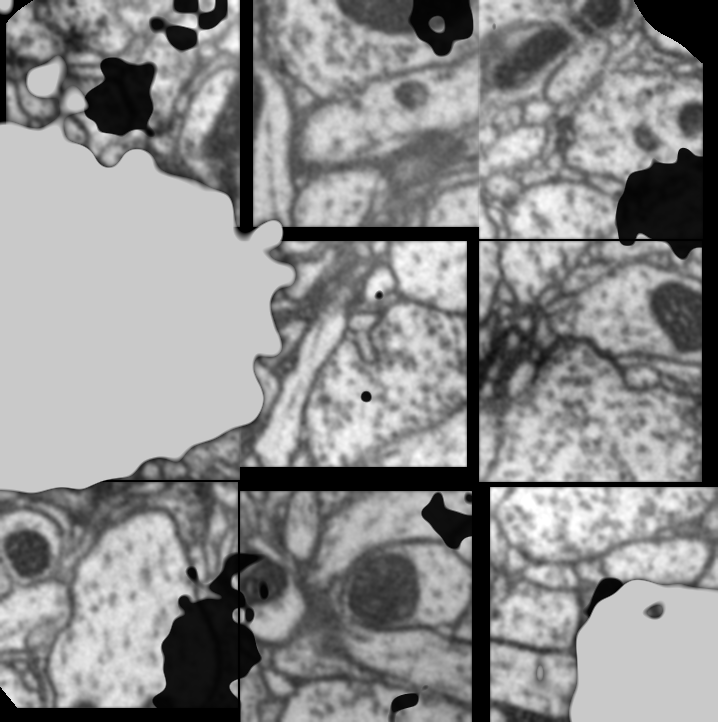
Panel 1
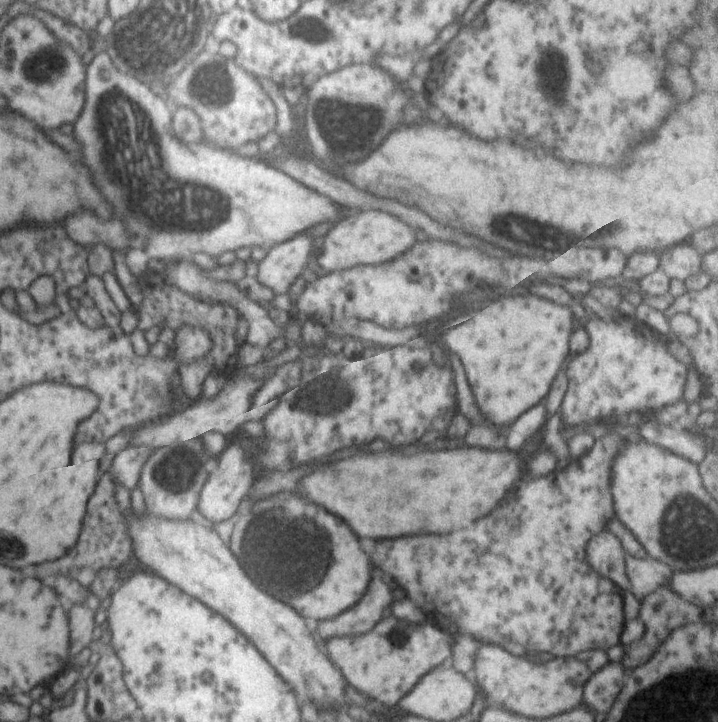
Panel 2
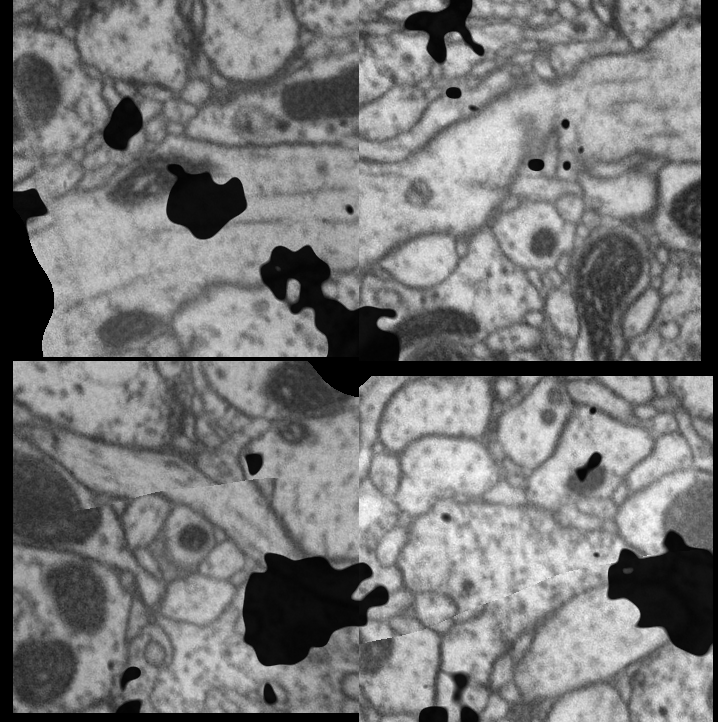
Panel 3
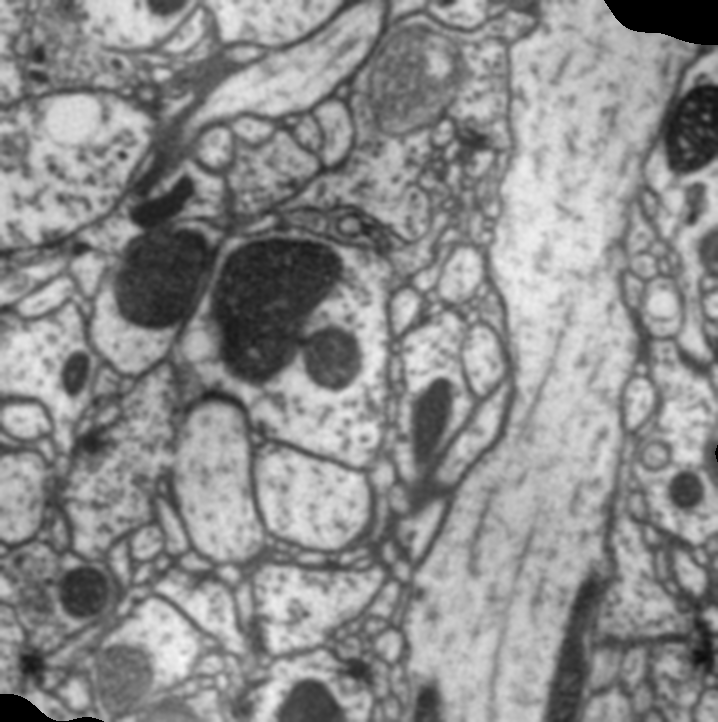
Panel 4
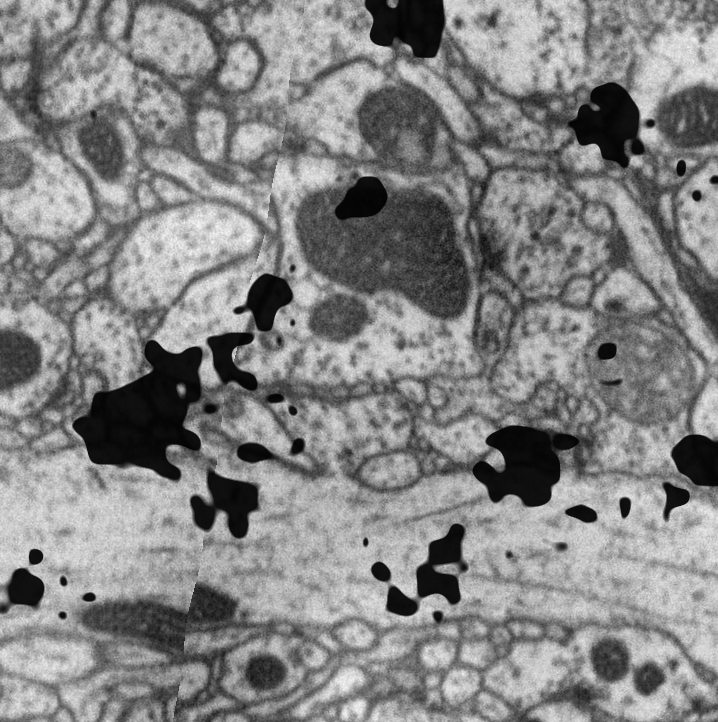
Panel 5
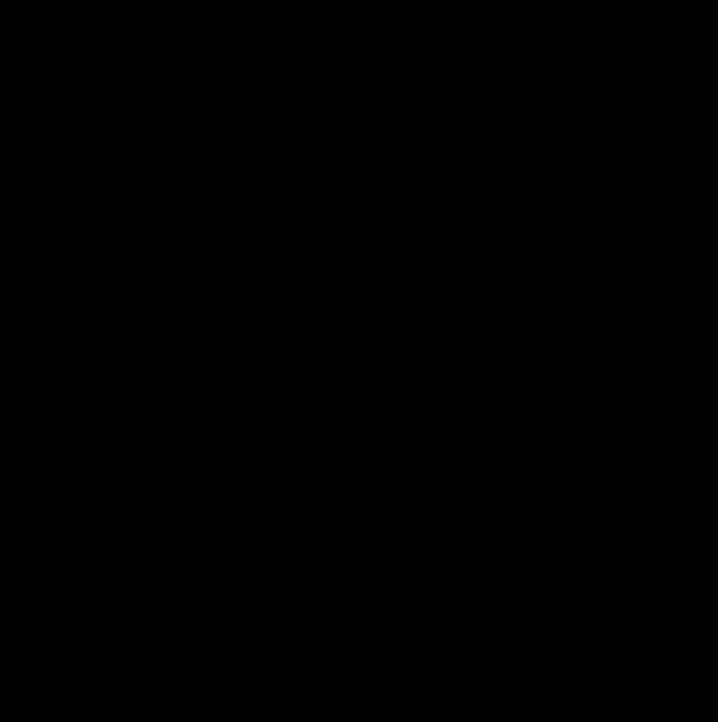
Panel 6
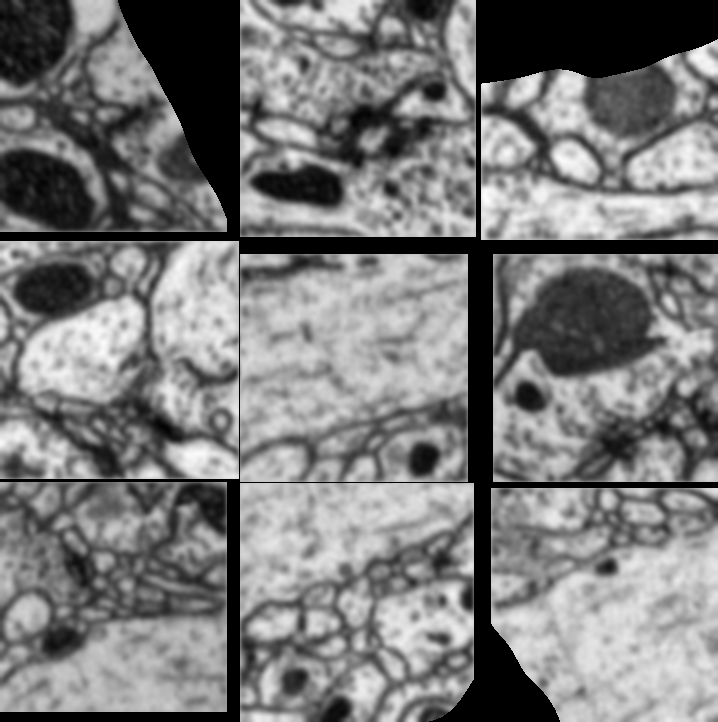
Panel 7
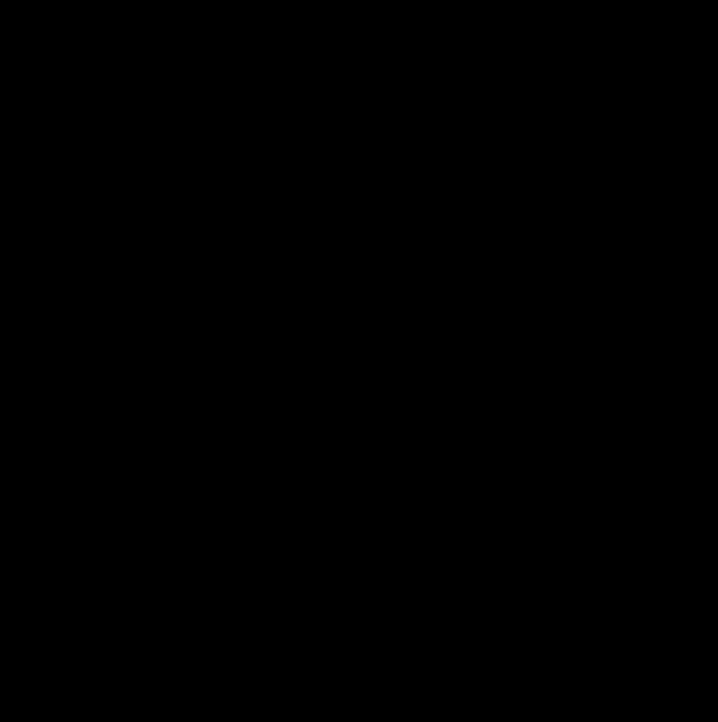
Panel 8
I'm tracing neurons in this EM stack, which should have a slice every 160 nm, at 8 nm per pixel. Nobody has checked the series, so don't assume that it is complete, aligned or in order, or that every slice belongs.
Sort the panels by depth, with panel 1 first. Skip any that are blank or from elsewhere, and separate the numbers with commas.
1, 2, 3, 4, 5, 7

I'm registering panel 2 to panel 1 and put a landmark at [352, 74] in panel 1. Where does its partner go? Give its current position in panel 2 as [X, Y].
[485, 134]

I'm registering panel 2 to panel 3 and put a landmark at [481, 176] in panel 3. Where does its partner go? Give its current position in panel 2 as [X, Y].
[269, 161]

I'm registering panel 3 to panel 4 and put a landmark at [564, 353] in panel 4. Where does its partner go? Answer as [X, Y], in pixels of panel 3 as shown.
[446, 179]

